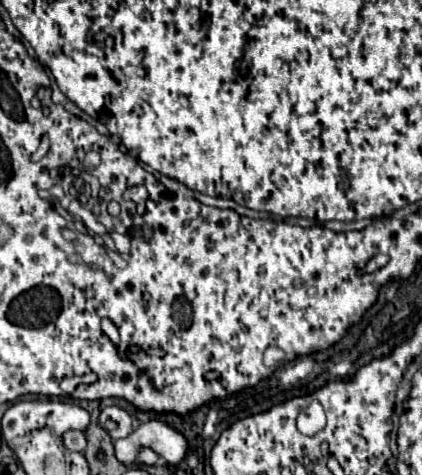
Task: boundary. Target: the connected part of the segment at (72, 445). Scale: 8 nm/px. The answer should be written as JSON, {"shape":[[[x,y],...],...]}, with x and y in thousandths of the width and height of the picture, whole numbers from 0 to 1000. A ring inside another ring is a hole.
{"shape":[[[159,907],[159,912],[149,916],[149,928],[154,928],[154,941],[159,941],[159,945],[182,949],[182,954],[197,954],[197,949],[201,949],[201,937],[206,937],[197,907]]]}

